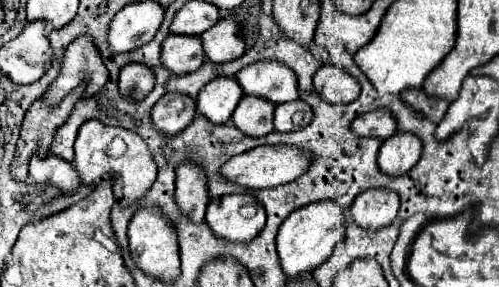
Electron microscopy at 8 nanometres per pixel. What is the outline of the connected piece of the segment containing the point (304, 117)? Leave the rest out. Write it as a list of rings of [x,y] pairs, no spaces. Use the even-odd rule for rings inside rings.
[[[296,100],[296,102],[284,102],[284,106],[276,106],[276,112],[274,112],[274,130],[276,132],[292,132],[292,130],[300,130],[304,126],[310,124],[312,120],[312,108],[302,102],[302,100]]]

